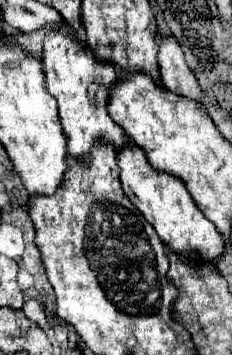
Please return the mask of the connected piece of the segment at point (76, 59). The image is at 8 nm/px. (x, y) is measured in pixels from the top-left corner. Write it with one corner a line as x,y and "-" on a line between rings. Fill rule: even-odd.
49,32
43,44
43,72
47,90
59,104
59,118
67,136
69,156
89,164
89,150
93,144
107,142
115,146
115,152
119,154
131,142
107,112
109,88
117,82
119,68
113,64
97,64
95,56
89,54
71,32

